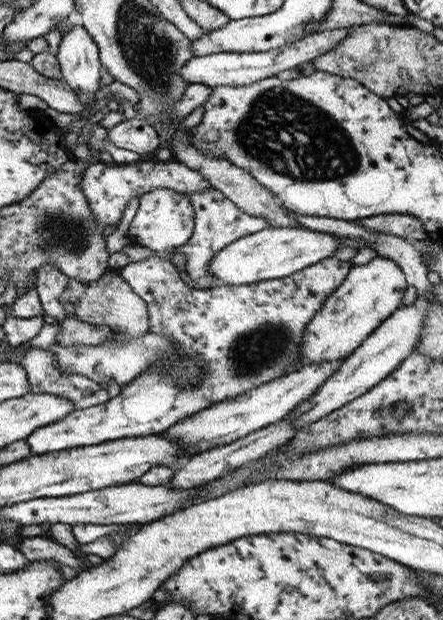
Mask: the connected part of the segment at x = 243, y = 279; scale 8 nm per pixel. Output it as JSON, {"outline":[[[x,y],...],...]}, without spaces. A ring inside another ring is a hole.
{"outline":[[[268,227],[225,245],[208,264],[216,285],[240,285],[260,280],[280,279],[292,275],[322,259],[332,257],[339,241],[328,232],[312,231],[298,227]]]}

